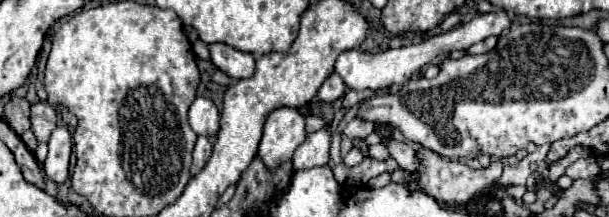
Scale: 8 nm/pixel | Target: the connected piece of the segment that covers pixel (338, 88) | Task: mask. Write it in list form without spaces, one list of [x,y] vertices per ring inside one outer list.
[[[333,73],[333,75],[329,75],[329,77],[325,79],[325,83],[321,85],[317,97],[319,97],[321,101],[325,101],[325,103],[333,103],[335,99],[341,99],[341,97],[345,95],[345,89],[347,89],[347,87],[345,87],[343,79],[341,79],[337,73]]]

